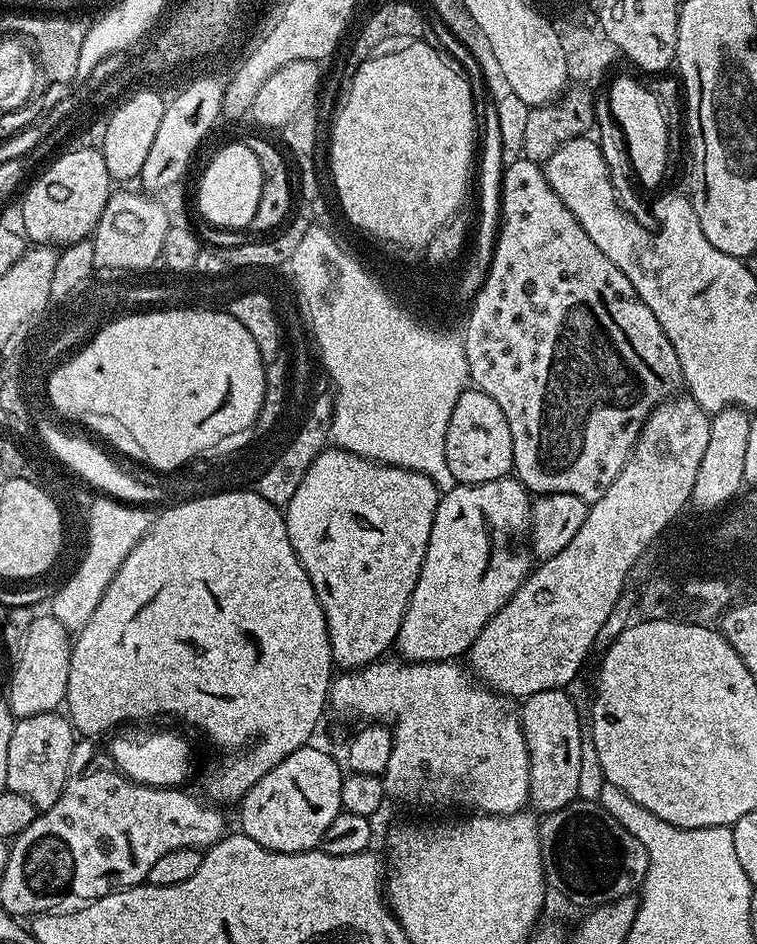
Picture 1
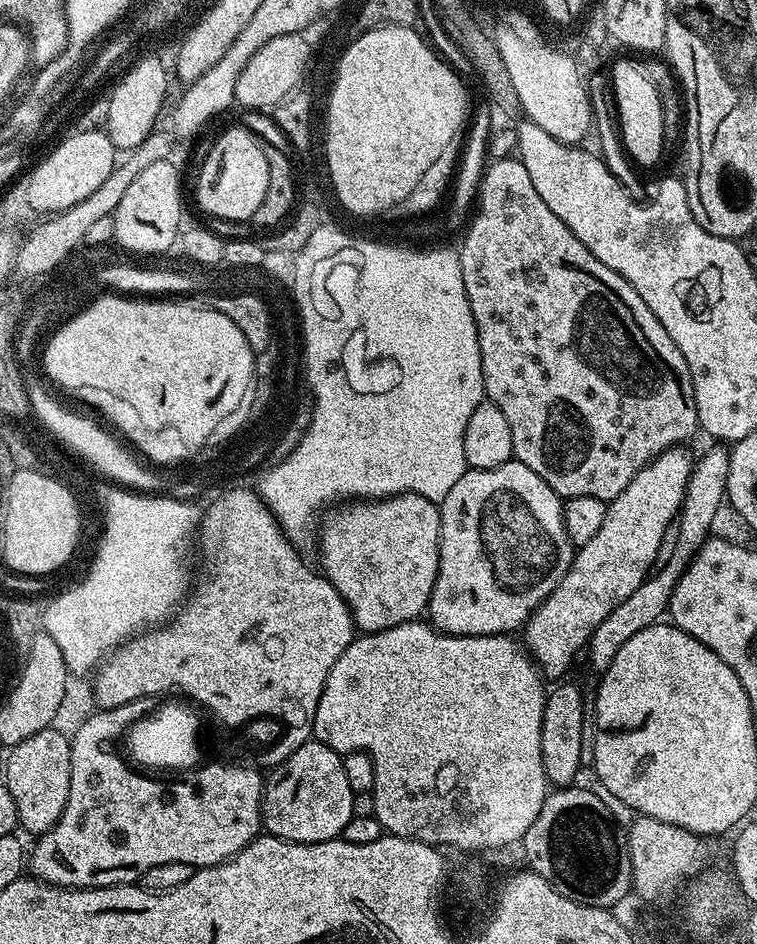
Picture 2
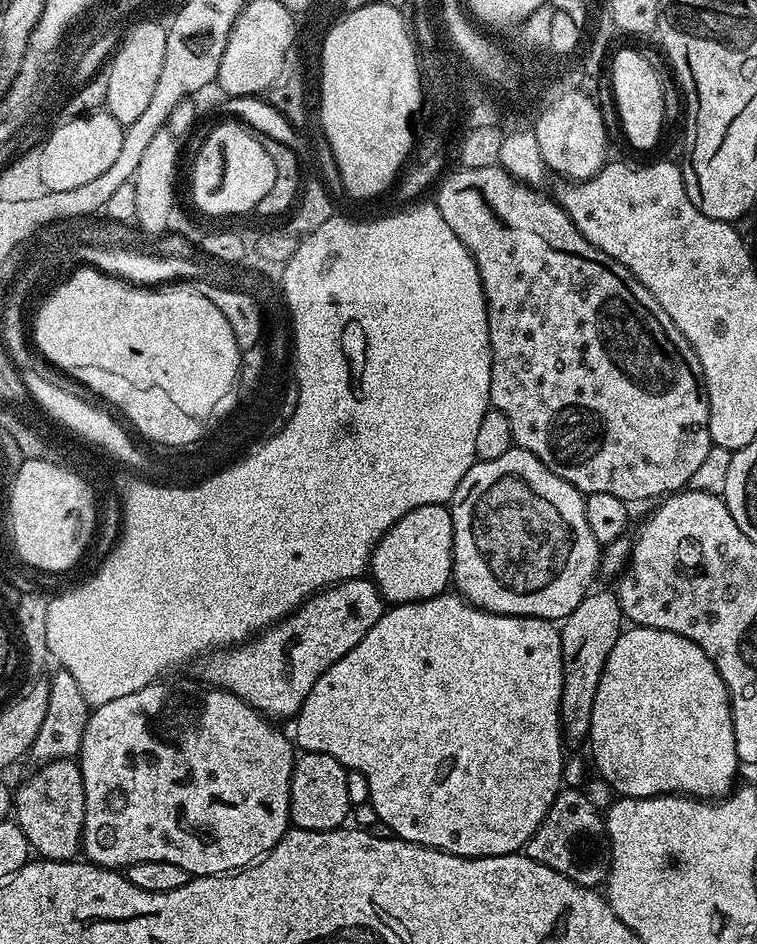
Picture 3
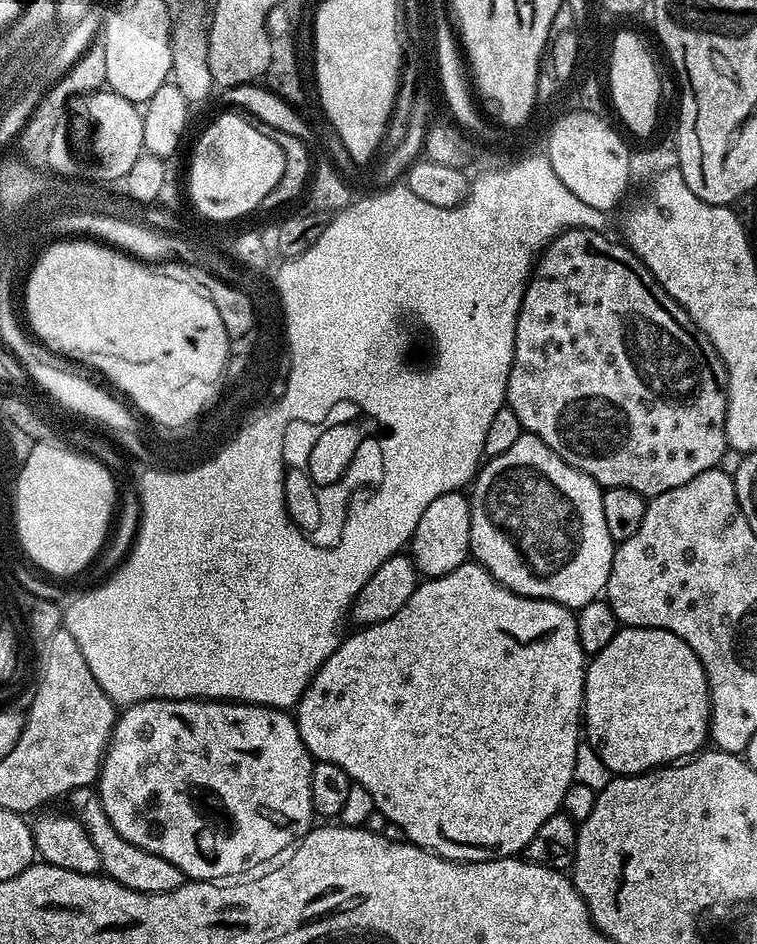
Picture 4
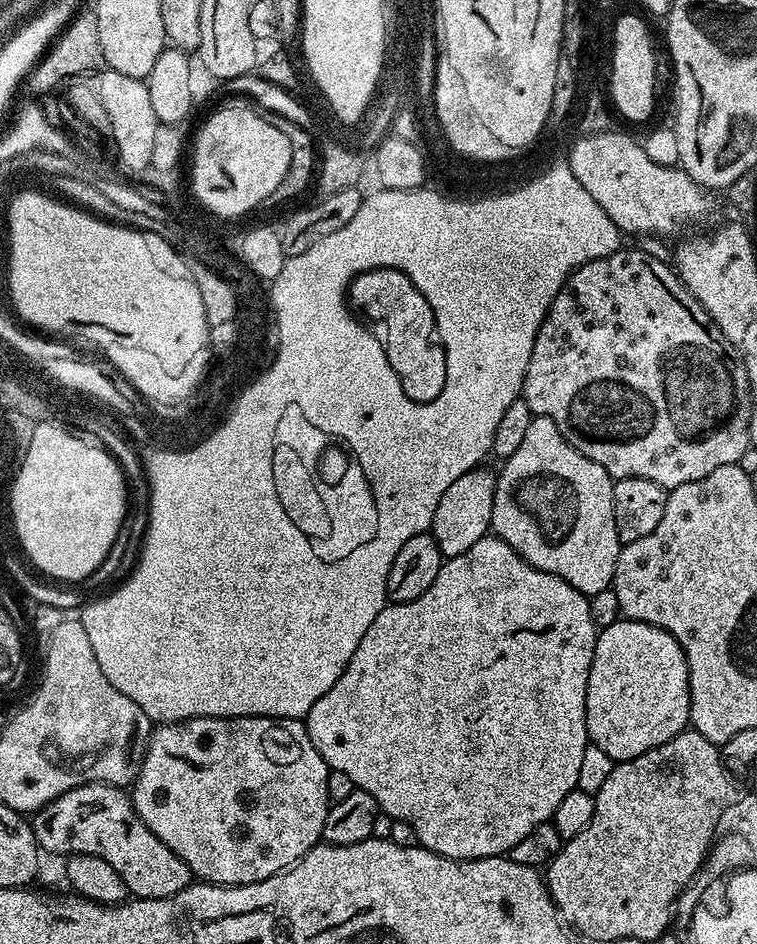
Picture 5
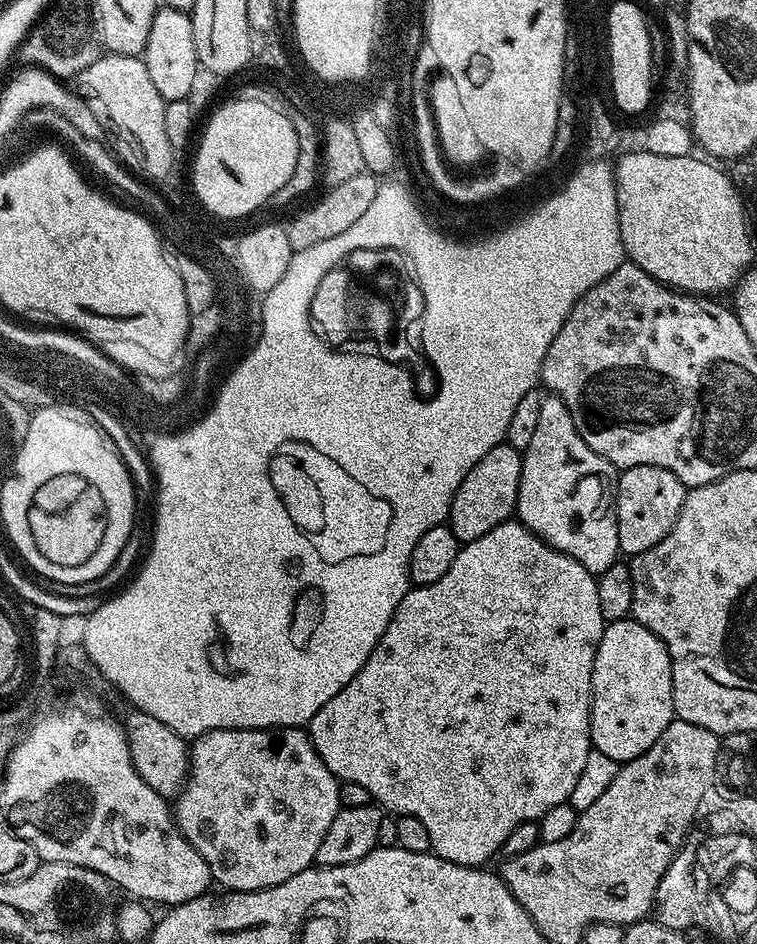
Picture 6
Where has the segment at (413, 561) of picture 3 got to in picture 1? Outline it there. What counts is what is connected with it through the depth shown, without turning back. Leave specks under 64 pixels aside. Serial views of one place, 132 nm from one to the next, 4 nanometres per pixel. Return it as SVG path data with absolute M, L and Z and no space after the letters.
M335 446L321 450L305 471L287 502L284 521L290 542L326 614L332 662L337 669L365 668L376 663L387 653L384 652L387 648L395 645L410 594L414 594L426 558L426 546L441 495L436 483L426 474L378 464Z

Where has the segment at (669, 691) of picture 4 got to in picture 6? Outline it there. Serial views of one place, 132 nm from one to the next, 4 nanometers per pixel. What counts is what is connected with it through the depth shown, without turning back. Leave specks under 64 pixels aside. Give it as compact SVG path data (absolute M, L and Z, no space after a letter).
M625 618L611 621L598 642L592 671L593 749L623 762L638 758L676 719L672 663L668 647L646 626Z

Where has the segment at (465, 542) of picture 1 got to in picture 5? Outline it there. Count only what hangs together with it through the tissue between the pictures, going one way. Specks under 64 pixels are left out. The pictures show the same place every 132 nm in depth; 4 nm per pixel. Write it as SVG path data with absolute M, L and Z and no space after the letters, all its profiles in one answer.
M533 416L518 450L499 465L491 531L530 566L554 574L591 598L612 587L621 550L614 526L612 475L562 438L545 416Z

